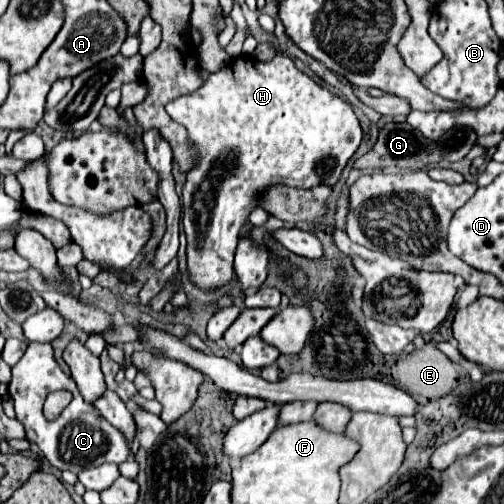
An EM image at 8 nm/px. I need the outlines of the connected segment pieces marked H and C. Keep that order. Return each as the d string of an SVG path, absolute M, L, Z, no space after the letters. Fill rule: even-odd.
M248 54L244 56L238 56L238 58L232 58L222 70L214 72L210 76L210 80L200 86L196 92L188 94L188 96L180 96L176 100L172 100L168 106L166 106L166 112L168 116L182 124L186 130L188 130L188 142L192 146L192 150L196 152L194 156L194 164L192 168L188 170L186 174L186 184L184 184L184 216L182 216L182 224L184 224L184 232L188 236L188 272L190 276L194 278L194 282L200 286L200 288L206 288L206 290L212 290L212 288L220 288L220 286L226 286L232 276L234 276L234 268L232 268L232 260L234 260L234 250L236 250L236 242L238 242L238 230L248 222L248 216L254 208L258 208L258 202L262 198L262 194L270 188L270 186L276 186L276 184L282 184L282 186L290 186L290 188L304 188L304 190L310 190L310 188L316 188L320 184L326 184L326 186L334 186L340 176L342 176L342 170L346 168L348 160L352 158L352 155L358 150L360 142L362 142L362 128L360 128L360 122L354 114L354 110L350 108L348 102L344 102L342 98L334 96L332 92L328 92L326 88L318 86L314 80L310 80L306 74L302 74L294 62L284 56L284 54L276 54L274 60L270 62L260 62Z
M38 342L28 344L26 354L12 368L12 382L8 386L8 392L14 400L16 418L26 428L26 438L42 450L42 454L48 458L52 466L78 474L84 468L94 468L104 462L120 464L130 456L130 446L122 436L122 432L118 432L112 424L108 424L94 406L88 406L84 402L74 380L66 376L60 364L56 362L54 348L50 344L38 344ZM52 390L72 392L72 402L56 420L48 420L42 414L44 400Z

